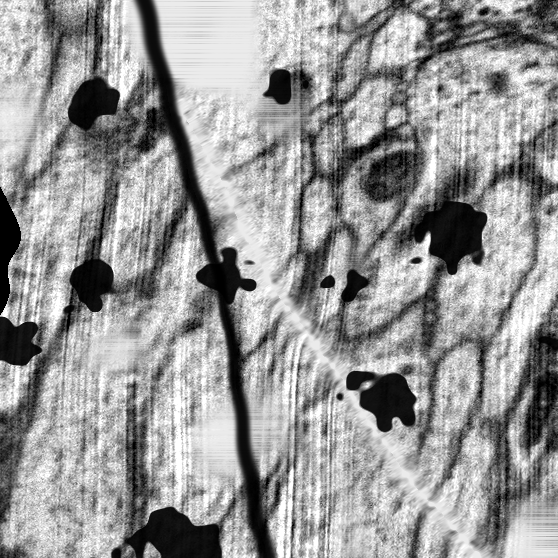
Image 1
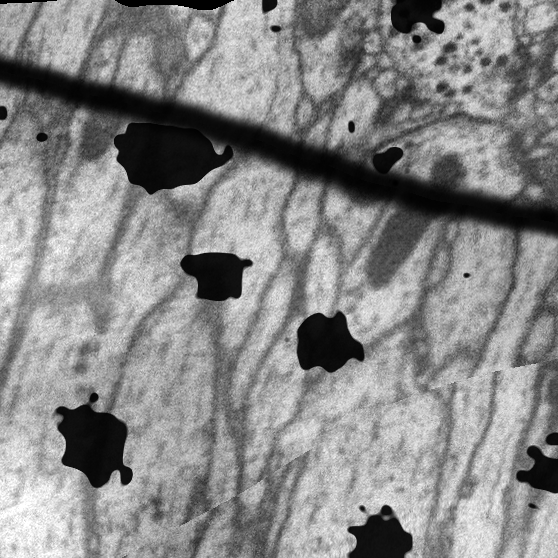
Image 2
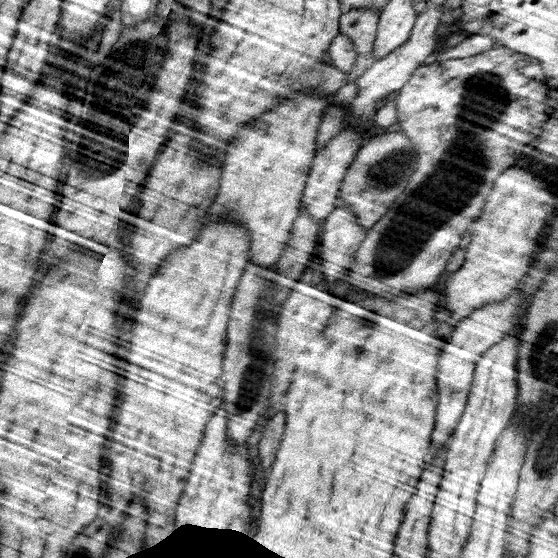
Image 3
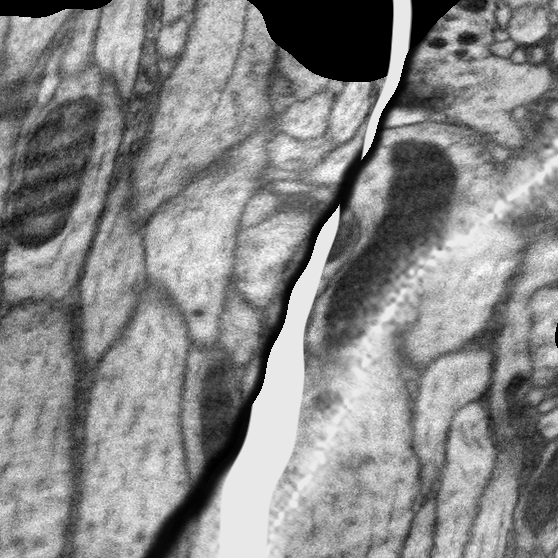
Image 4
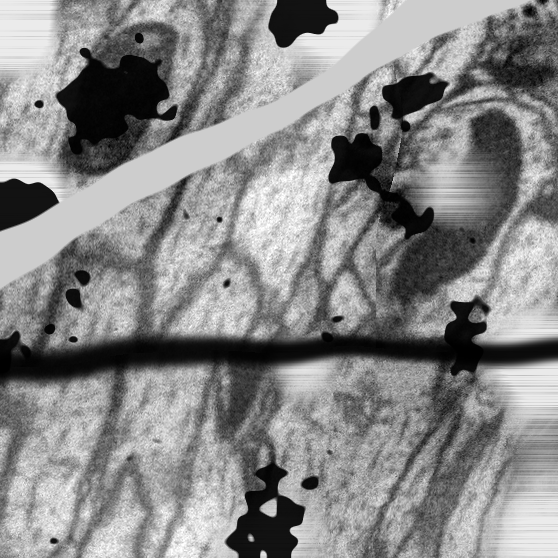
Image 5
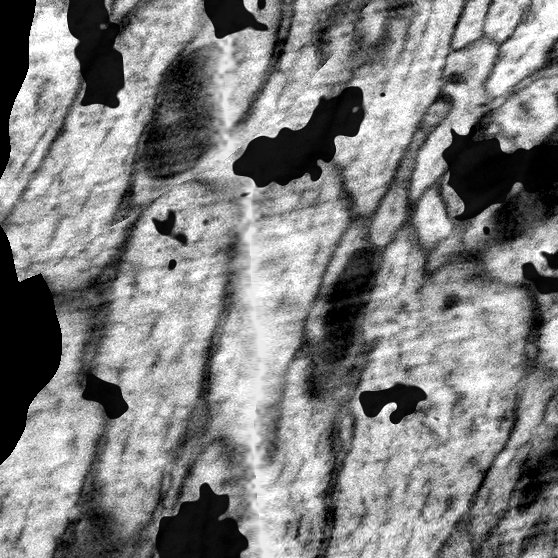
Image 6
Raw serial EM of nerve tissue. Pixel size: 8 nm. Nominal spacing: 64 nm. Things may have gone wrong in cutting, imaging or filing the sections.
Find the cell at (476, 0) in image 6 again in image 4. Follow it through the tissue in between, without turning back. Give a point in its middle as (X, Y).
(306, 119)

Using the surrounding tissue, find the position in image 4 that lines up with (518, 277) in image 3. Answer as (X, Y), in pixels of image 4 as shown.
(478, 332)

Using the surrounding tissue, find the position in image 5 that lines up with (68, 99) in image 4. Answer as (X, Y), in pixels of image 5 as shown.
(143, 24)

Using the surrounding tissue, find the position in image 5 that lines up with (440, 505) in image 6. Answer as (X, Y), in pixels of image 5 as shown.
(360, 498)

